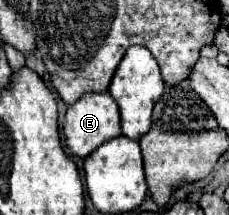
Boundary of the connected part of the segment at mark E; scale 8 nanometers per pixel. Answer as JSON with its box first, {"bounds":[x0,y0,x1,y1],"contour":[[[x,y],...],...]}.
{"bounds":[62,92,120,158],"contour":[[[108,92],[82,94],[72,106],[68,106],[62,130],[64,130],[66,146],[70,148],[70,152],[80,158],[86,158],[102,142],[114,136],[120,136],[120,114],[118,114],[118,106],[114,104],[114,98]]]}

